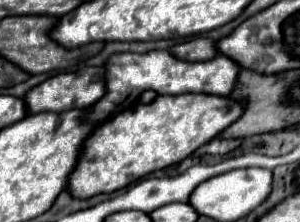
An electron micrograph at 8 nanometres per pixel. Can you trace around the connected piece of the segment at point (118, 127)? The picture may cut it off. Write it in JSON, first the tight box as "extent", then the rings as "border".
{"extent":[69,92,245,198],"border":[[[191,92],[185,96],[157,96],[151,104],[139,104],[137,108],[119,112],[111,120],[99,124],[85,142],[75,174],[69,178],[69,192],[75,198],[109,194],[155,170],[179,164],[229,128],[243,114],[243,108],[245,102],[241,100]]]}

